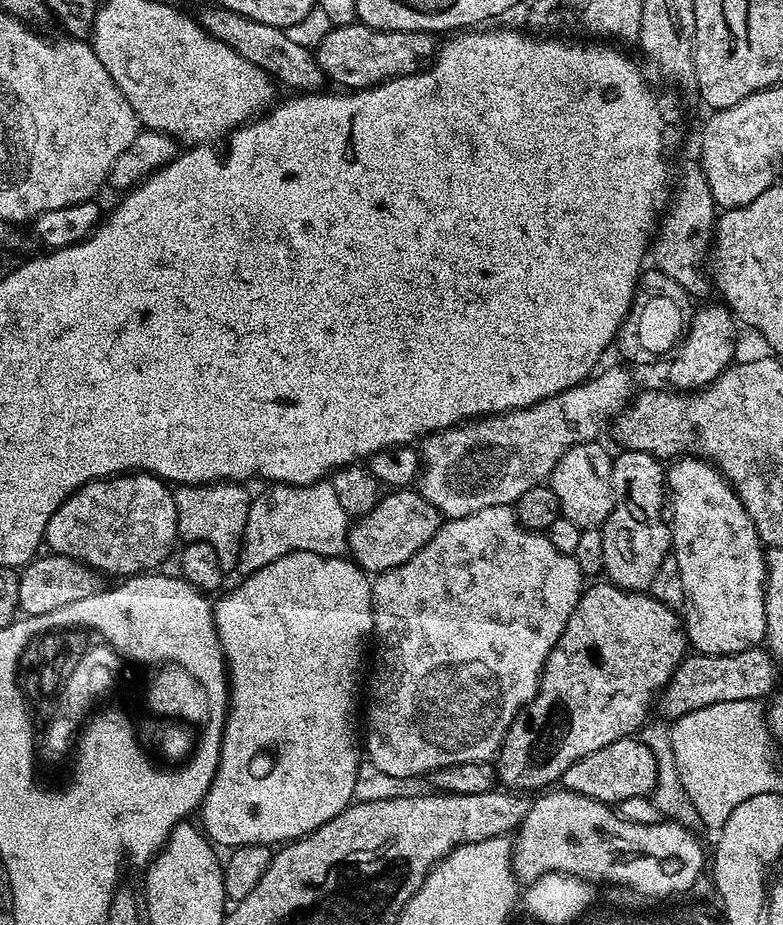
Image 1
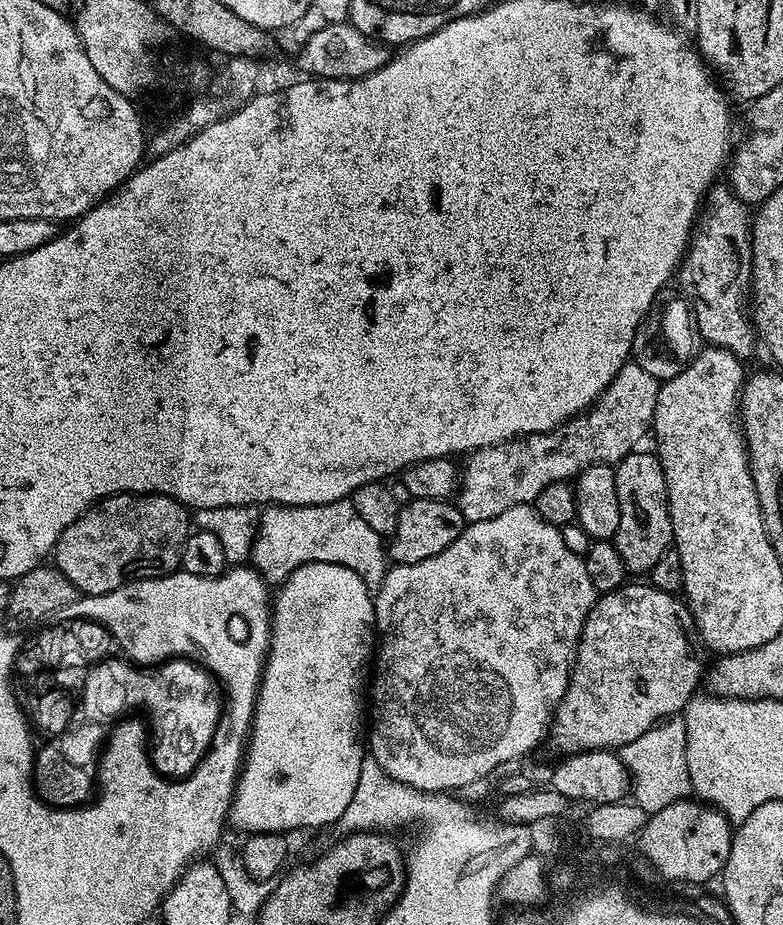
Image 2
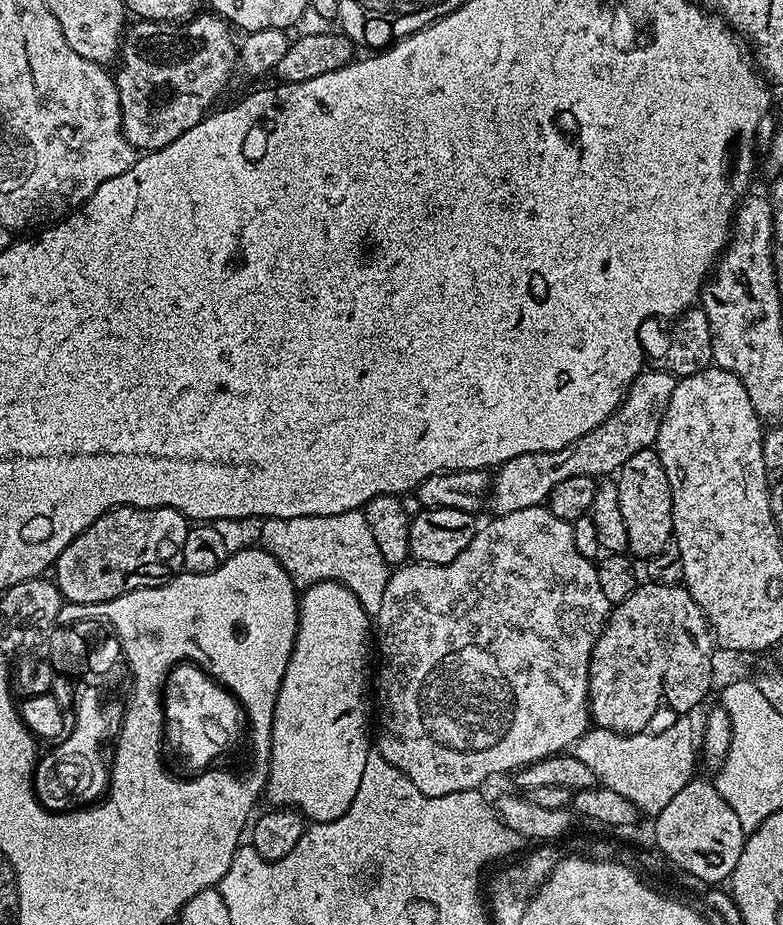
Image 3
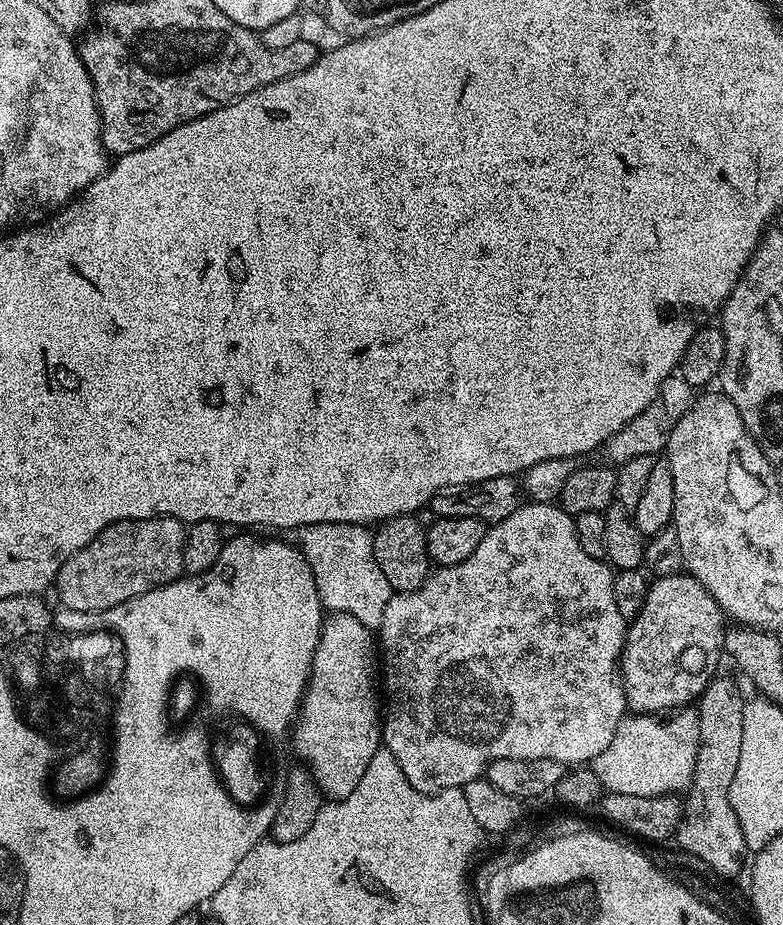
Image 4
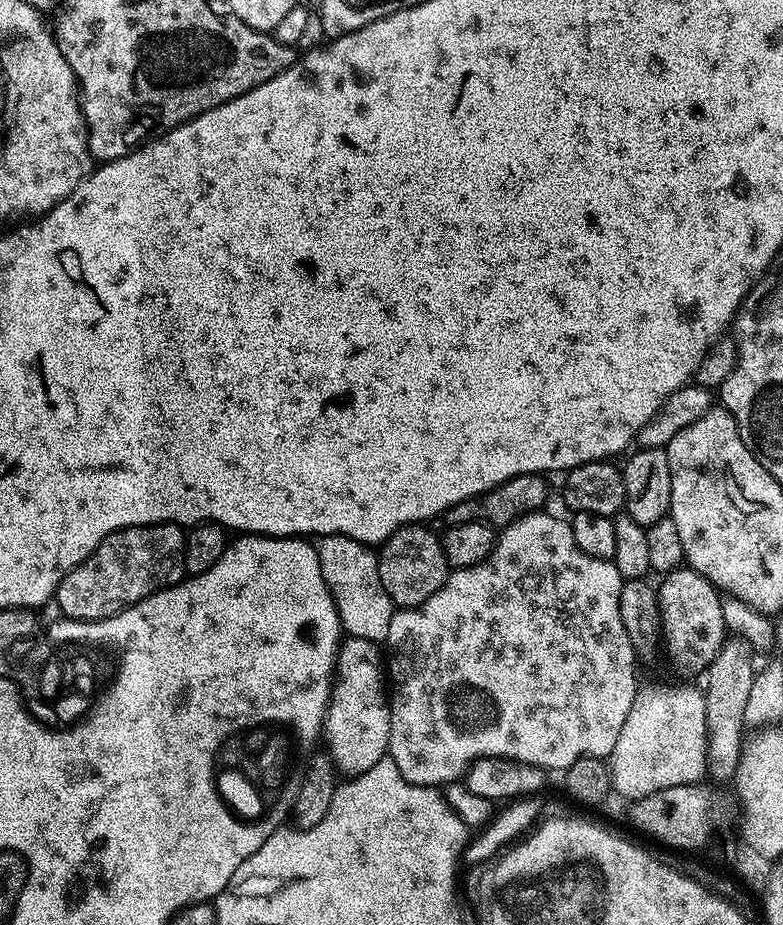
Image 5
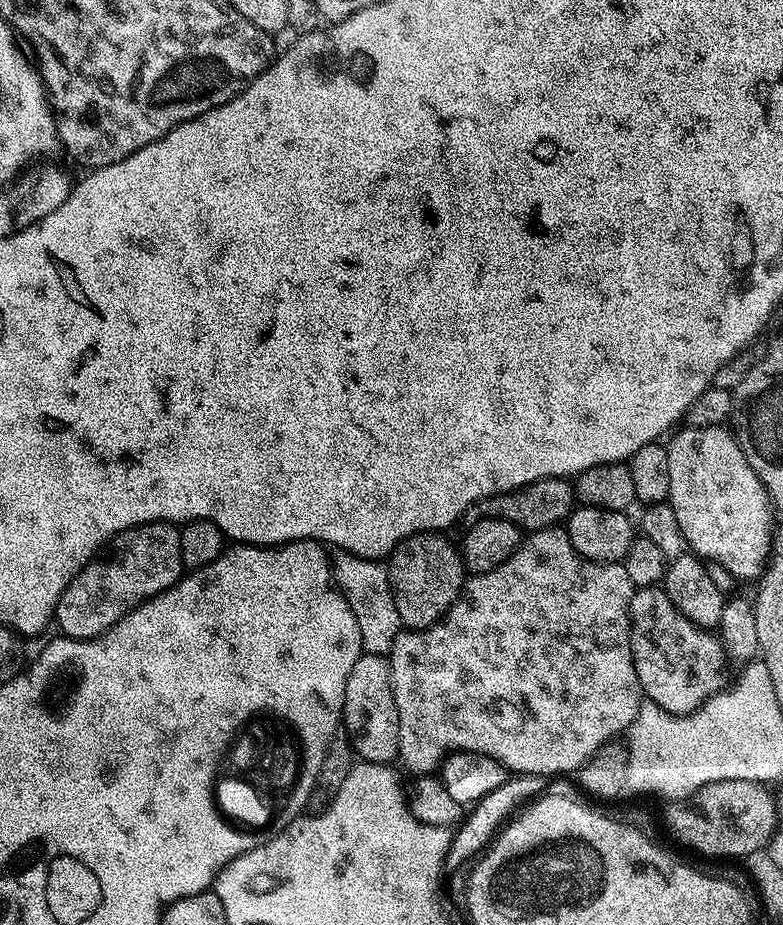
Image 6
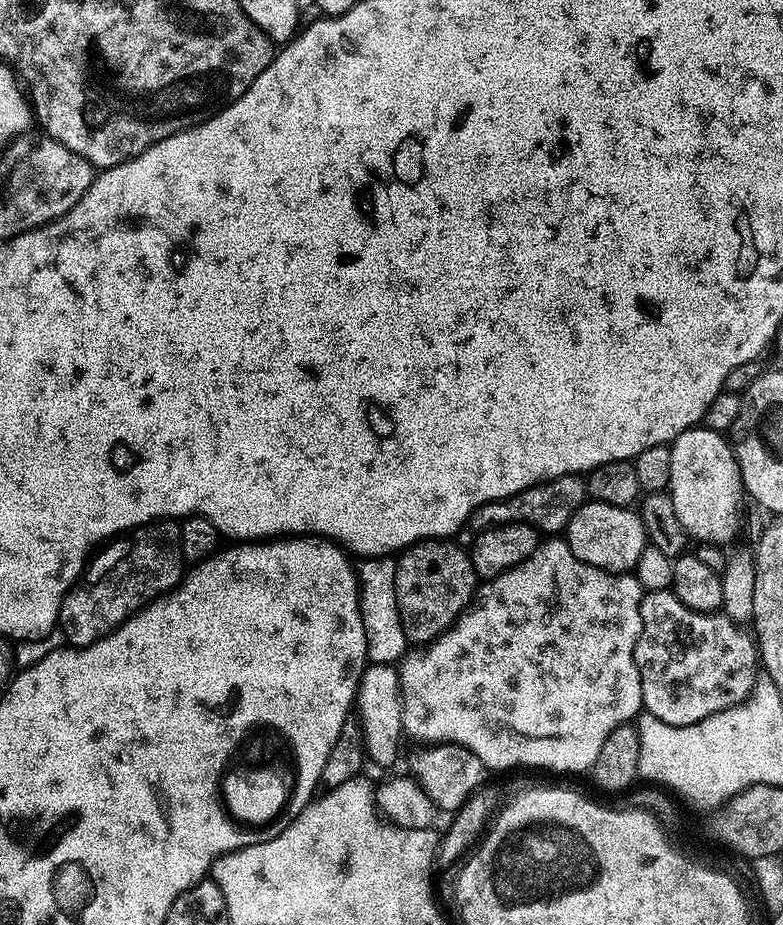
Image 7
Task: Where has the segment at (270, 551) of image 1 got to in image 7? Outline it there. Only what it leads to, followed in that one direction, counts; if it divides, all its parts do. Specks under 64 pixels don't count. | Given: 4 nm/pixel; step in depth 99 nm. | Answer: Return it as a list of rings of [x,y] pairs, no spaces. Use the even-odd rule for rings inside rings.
[[[369,556],[359,563],[355,565],[356,583],[360,594],[360,617],[366,630],[366,654],[371,663],[399,665],[410,645],[402,630],[402,618],[394,594],[395,559],[392,556]]]

